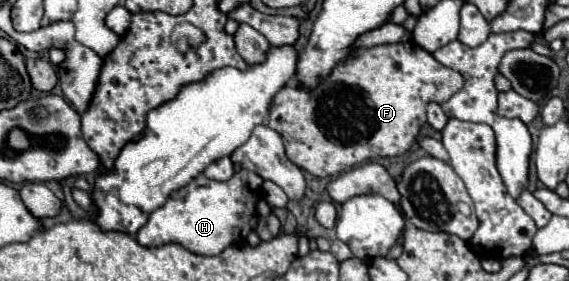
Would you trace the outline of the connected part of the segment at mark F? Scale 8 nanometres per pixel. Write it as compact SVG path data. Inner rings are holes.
M415 42L379 44L373 48L361 48L353 58L339 64L329 78L325 78L315 90L299 86L285 86L277 92L273 108L269 112L267 126L273 128L285 144L287 158L301 170L319 178L329 178L353 164L369 158L399 156L415 144L421 124L425 124L425 108L429 100L445 102L463 88L463 76L451 68L445 68Z

